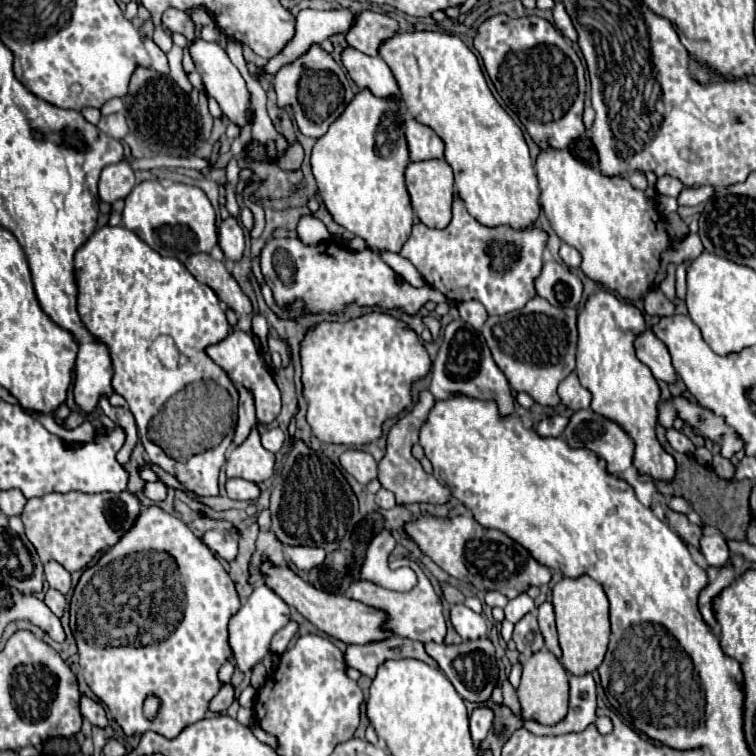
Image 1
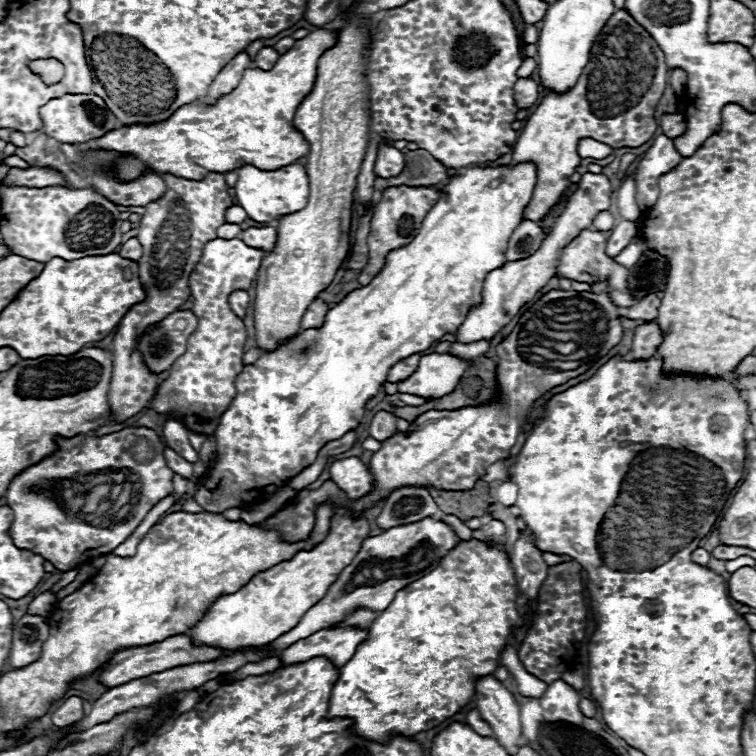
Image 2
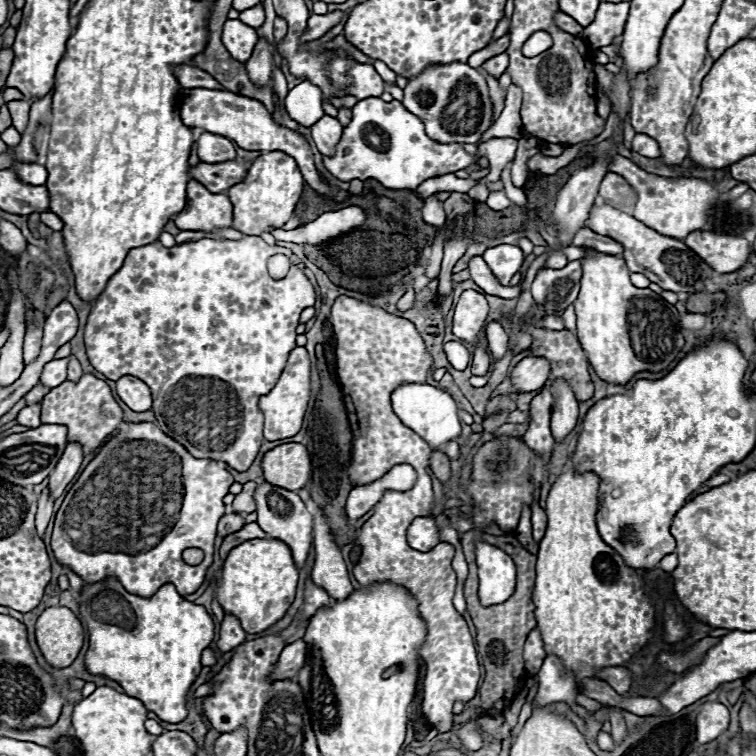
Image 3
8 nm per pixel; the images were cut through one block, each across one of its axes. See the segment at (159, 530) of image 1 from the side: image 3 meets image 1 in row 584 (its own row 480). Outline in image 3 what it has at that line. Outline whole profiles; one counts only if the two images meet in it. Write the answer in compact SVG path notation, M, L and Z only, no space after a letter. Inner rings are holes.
M128 422L126 428L128 430L116 432L100 446L96 456L68 490L56 512L50 544L52 552L62 566L68 566L86 584L116 576L120 584L136 596L154 596L164 584L174 584L182 596L194 594L202 586L206 570L212 564L216 526L226 508L222 498L228 494L234 478L224 466L220 466L220 462L194 458L182 444L176 444L176 440L160 432L152 422ZM192 546L204 550L204 560L198 566L190 566L182 560L182 552Z

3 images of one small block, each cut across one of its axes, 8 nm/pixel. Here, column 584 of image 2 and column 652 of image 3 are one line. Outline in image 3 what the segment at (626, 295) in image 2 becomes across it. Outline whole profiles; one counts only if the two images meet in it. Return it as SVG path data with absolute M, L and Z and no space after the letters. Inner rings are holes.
M608 204L592 206L590 218L588 218L588 228L592 228L592 232L596 232L596 234L612 236L614 240L618 240L624 246L624 260L626 260L626 266L630 268L630 272L640 272L640 274L648 276L650 282L658 284L662 290L670 290L670 292L704 290L706 284L716 274L682 240L676 240L670 236L660 236L658 232L650 230L646 224L642 224L634 216L620 212Z

